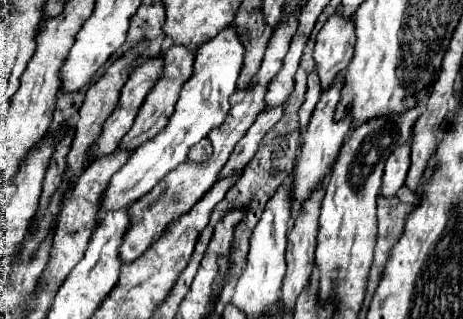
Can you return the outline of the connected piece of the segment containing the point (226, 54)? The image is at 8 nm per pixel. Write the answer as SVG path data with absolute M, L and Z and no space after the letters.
M234 23L222 29L210 41L200 45L194 61L194 73L182 87L180 99L174 107L174 115L170 115L166 127L154 139L148 139L142 147L138 147L138 151L134 151L132 157L128 159L128 163L118 173L114 173L110 187L106 189L102 199L102 213L126 207L136 199L140 199L142 195L146 195L168 175L168 171L174 171L174 167L186 161L188 149L192 145L208 137L208 133L224 121L230 109L228 99L236 91L236 79L240 75L242 61L244 61L244 43L242 35L234 31Z

